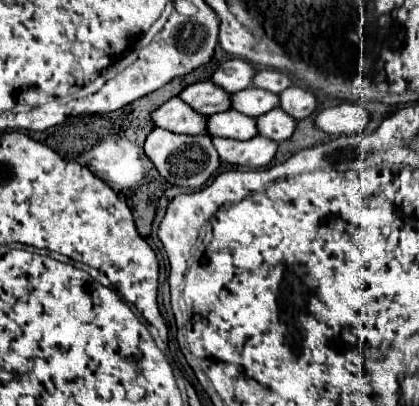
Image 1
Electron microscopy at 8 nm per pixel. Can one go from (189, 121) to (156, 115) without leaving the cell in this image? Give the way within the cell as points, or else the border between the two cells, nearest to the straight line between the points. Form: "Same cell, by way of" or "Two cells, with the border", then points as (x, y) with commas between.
Same cell, by way of (188, 113)

